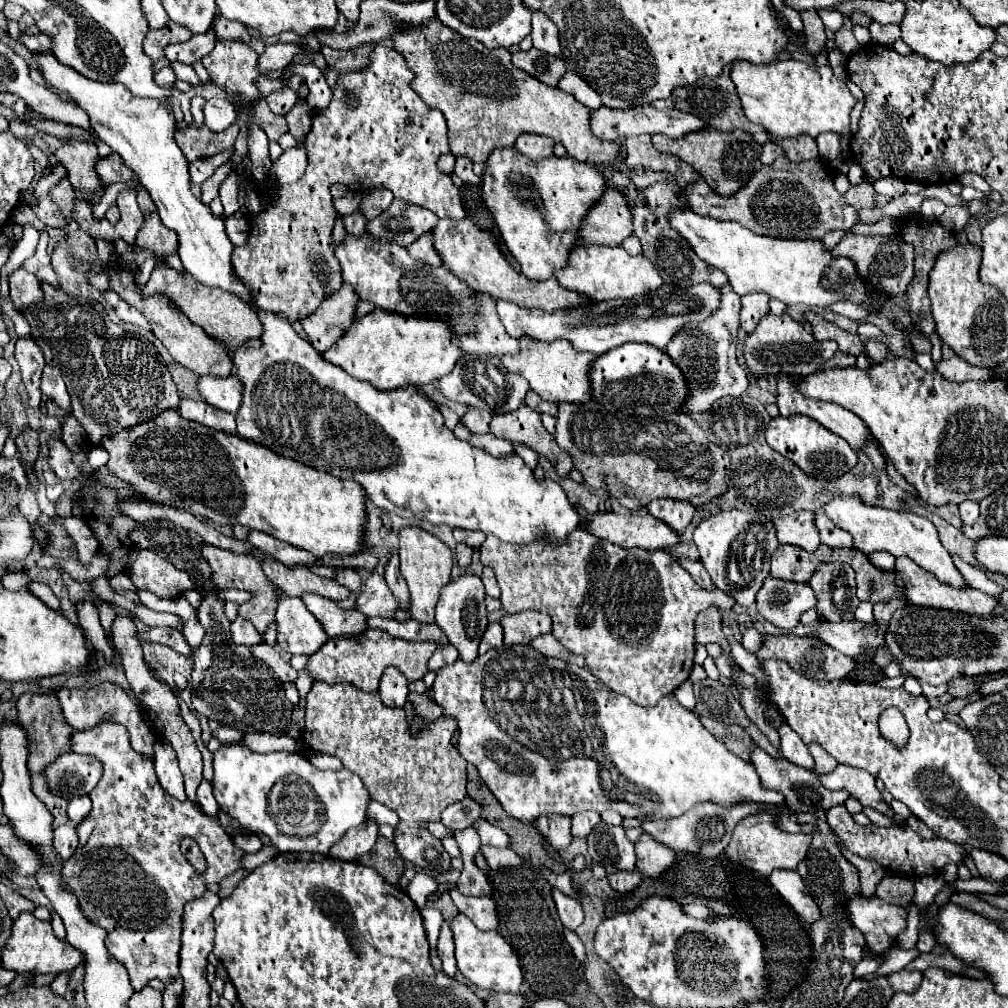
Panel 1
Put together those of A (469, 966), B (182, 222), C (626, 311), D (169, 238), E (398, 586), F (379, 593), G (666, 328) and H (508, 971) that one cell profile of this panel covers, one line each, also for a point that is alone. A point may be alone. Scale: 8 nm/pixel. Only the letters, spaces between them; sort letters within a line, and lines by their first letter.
A H
B
C G
D
E
F

